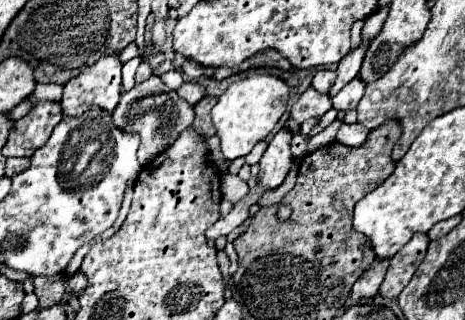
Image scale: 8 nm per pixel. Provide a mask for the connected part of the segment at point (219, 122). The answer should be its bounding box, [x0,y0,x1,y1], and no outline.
[212,75,288,161]

